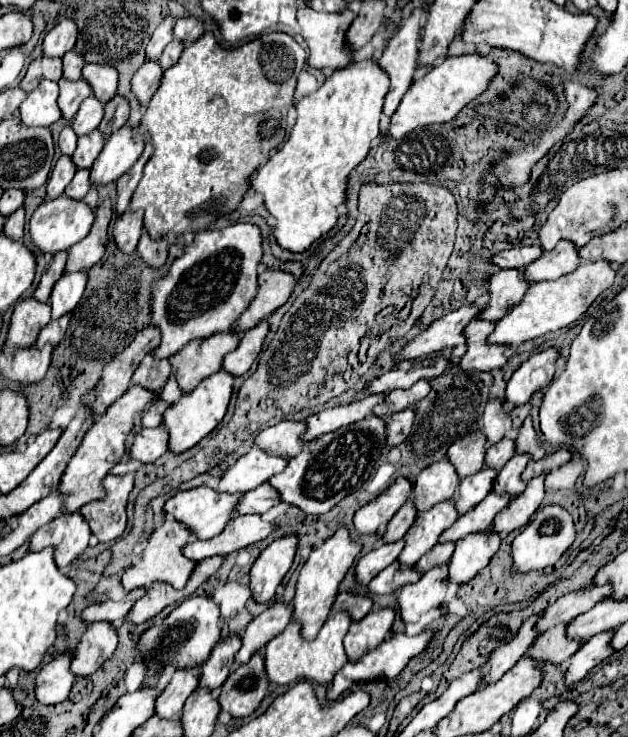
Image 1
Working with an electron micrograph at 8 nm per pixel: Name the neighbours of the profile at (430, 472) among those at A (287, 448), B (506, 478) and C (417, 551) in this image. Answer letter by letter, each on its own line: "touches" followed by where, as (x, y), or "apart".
A: apart
B: apart
C: touches (436, 504)

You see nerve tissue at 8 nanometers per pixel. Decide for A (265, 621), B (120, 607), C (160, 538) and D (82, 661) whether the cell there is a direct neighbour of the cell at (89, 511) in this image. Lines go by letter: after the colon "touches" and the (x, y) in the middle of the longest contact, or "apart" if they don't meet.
A: apart
B: apart
C: apart
D: apart

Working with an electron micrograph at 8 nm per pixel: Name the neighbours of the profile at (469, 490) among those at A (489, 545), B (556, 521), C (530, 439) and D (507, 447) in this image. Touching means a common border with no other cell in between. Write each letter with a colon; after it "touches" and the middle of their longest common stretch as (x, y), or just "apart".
A: apart
B: apart
C: apart
D: touches (492, 467)

